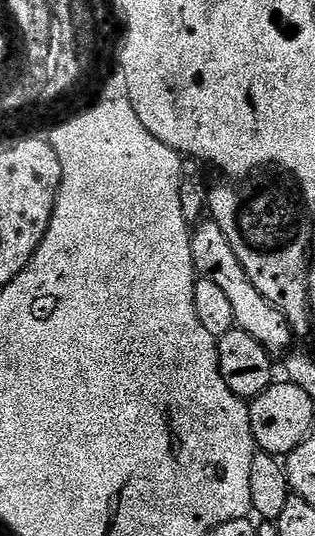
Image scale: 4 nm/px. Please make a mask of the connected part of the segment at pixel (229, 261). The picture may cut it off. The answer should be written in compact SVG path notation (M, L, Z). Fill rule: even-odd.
M203 220L193 227L190 243L195 271L201 277L216 280L217 286L226 293L227 299L232 303L235 327L248 332L248 336L252 336L254 340L260 340L260 344L271 356L285 355L296 335L287 324L286 317L272 303L264 300L264 296L260 296L256 289L256 284L248 280L248 272L244 272L244 264L236 260L236 252L232 252L228 236L224 236L224 232L220 232L220 228L212 220Z

